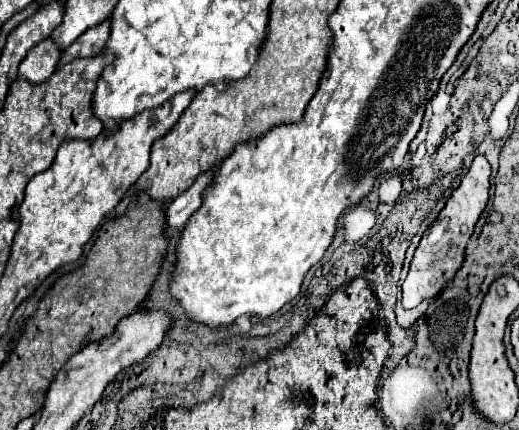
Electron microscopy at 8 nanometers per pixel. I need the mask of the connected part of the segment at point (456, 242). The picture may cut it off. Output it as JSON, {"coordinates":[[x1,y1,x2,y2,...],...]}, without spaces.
{"coordinates":[[477,155,471,163,469,173,463,177,461,185,453,191,445,209,439,213,437,221,423,233,421,243,415,249,415,255,413,255,413,261,409,267,409,275,401,285,401,291,403,291,401,303,405,309,413,309,419,303,429,301,435,295,439,295,453,281,455,273,461,269,467,241,473,235,479,215,487,207,489,177,491,177,491,165,487,163,487,159,483,155]]}

